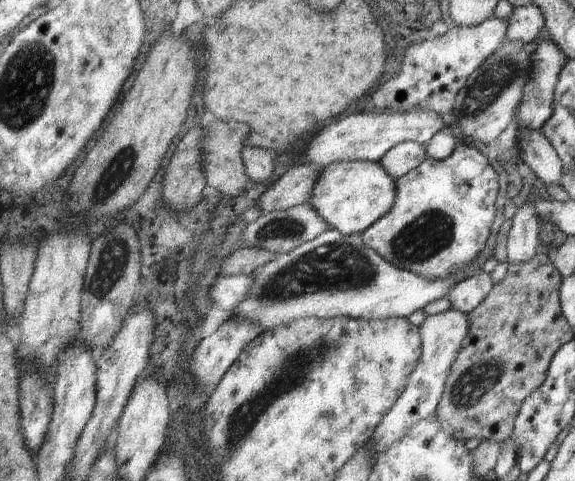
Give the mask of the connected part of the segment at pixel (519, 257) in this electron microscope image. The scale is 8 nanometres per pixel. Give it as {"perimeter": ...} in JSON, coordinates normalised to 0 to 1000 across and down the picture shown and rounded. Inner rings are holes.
{"perimeter":[[[925,387],[917,416],[897,432],[887,453],[887,472],[880,499],[880,530],[885,547],[908,547],[923,541],[939,522],[939,462],[929,439],[929,422],[941,416],[934,393]]]}

